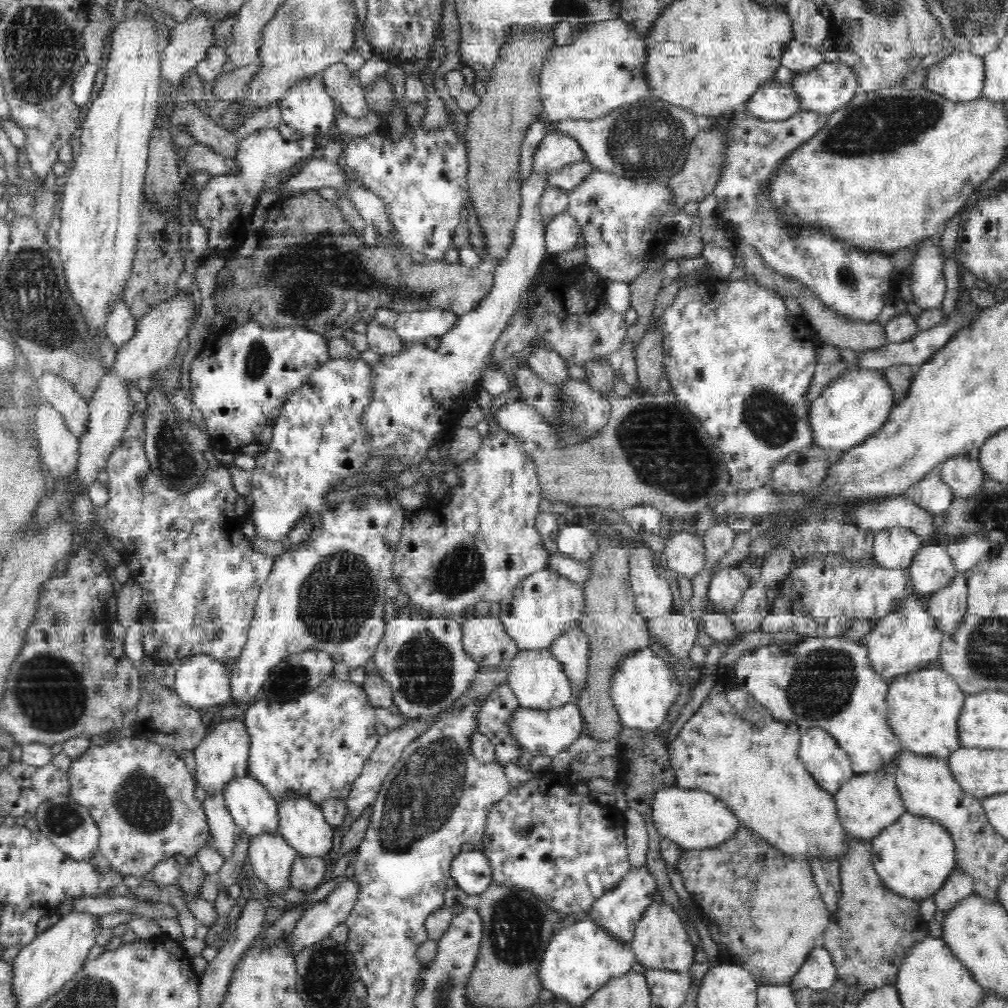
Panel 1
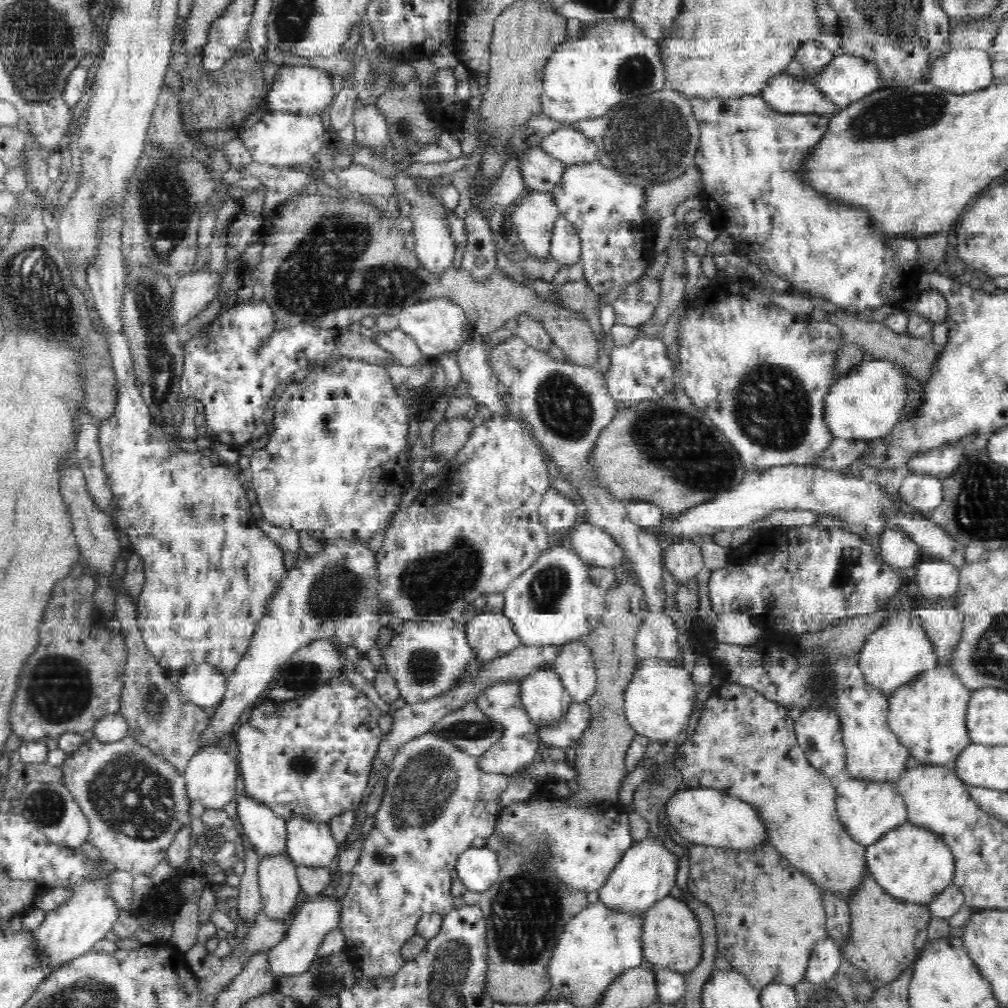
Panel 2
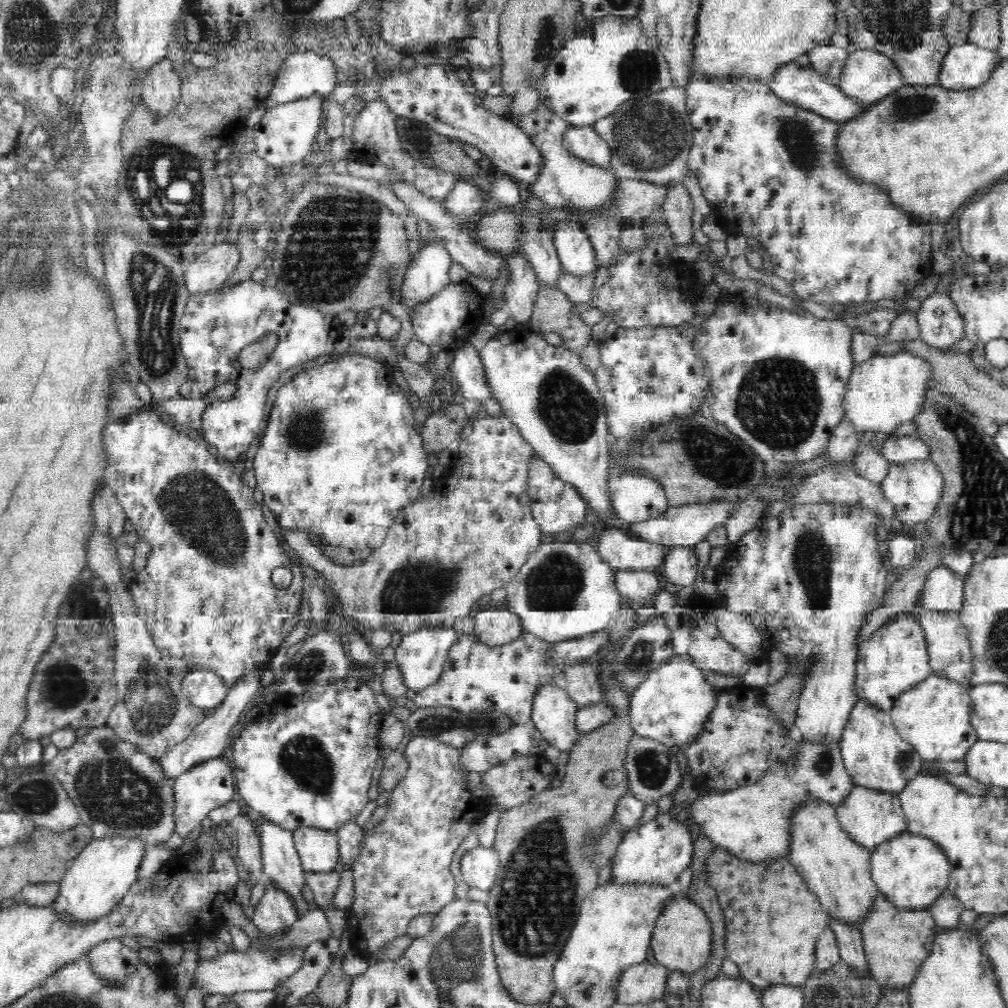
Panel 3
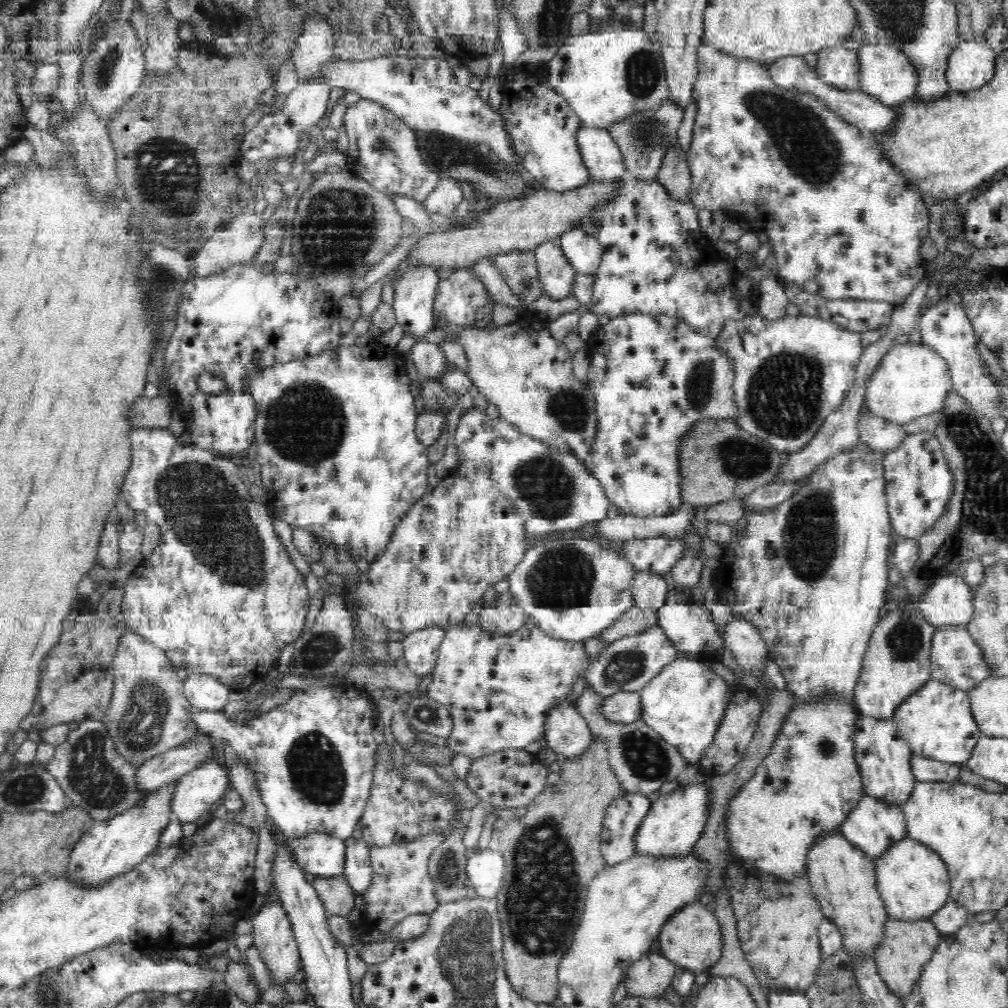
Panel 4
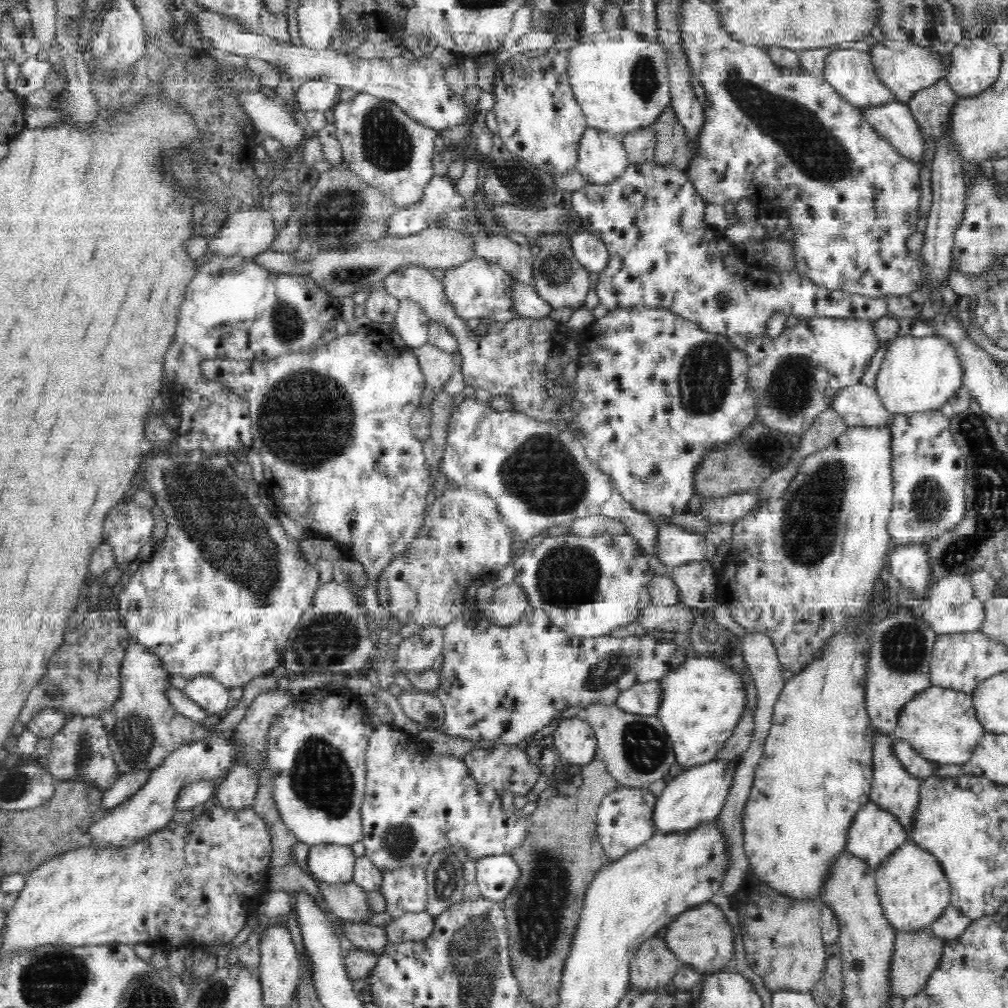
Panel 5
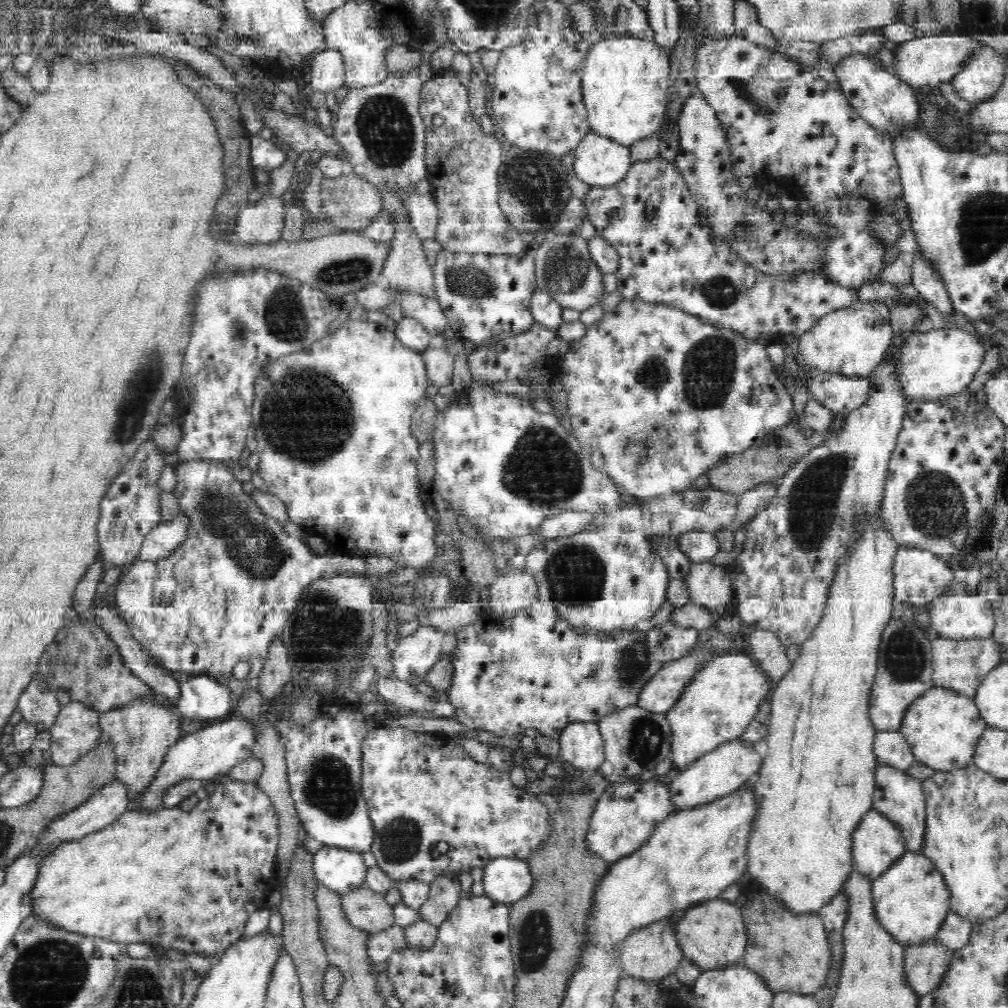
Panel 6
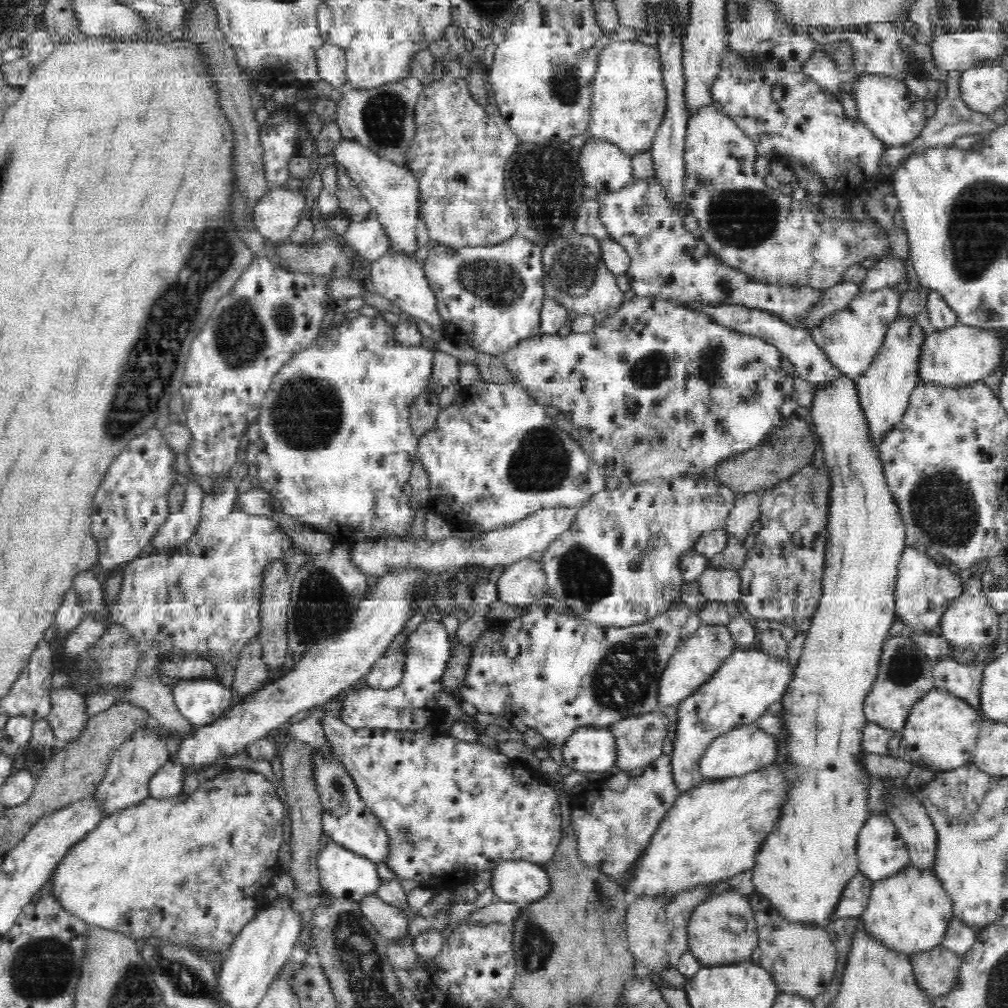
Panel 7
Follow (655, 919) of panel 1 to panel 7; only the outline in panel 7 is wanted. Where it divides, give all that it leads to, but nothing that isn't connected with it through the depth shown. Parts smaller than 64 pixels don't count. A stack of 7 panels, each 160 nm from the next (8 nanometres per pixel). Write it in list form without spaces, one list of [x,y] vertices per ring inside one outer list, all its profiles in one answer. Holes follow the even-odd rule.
[[[724,892],[724,894],[712,896],[708,902],[700,904],[697,908],[698,910],[692,913],[687,931],[689,951],[699,958],[702,965],[722,965],[750,960],[752,953],[759,948],[759,936],[756,922],[754,922],[754,912],[746,896],[738,892]],[[732,916],[742,918],[746,926],[738,932],[732,930],[730,928]]]

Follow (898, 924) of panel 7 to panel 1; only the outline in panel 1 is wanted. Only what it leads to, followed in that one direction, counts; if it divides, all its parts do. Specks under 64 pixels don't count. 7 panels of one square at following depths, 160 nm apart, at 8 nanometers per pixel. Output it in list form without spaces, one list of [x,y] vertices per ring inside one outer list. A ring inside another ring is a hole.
[[[908,812],[871,840],[870,860],[888,890],[919,902],[938,892],[947,878],[956,871],[955,850],[950,833],[936,821]]]

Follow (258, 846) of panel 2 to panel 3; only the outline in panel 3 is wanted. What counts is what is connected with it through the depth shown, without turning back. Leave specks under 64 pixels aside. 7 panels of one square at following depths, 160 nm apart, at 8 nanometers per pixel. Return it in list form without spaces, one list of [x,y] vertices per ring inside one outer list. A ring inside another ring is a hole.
[[[264,820],[261,827],[261,863],[262,863],[262,878],[267,881],[267,884],[284,891],[296,913],[300,916],[306,916],[310,911],[310,902],[304,898],[302,890],[306,888],[307,885],[307,872],[302,866],[299,854],[297,853],[297,848],[295,847],[295,842],[293,841],[293,833],[290,831],[282,830],[282,828],[273,825],[270,821]]]

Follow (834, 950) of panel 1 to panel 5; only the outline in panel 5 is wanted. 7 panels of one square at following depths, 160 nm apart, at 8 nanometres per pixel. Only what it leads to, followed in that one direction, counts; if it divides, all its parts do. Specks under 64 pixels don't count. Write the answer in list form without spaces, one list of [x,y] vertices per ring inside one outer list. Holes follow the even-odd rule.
[[[928,928],[915,933],[897,933],[895,938],[896,950],[892,961],[891,985],[896,998],[906,1002],[915,994],[921,993],[932,978],[935,970],[943,960],[945,943],[933,935]]]

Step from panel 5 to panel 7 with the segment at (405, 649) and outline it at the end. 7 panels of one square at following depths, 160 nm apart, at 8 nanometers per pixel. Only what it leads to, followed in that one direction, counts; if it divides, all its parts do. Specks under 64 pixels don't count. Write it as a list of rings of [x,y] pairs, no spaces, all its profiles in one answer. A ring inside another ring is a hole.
[[[432,620],[420,623],[406,643],[410,658],[406,660],[406,668],[398,684],[384,690],[356,682],[340,695],[342,709],[337,714],[344,724],[355,729],[426,731],[435,734],[448,722],[450,717],[438,705],[438,696],[452,691],[447,690],[443,683],[453,649],[443,623]]]

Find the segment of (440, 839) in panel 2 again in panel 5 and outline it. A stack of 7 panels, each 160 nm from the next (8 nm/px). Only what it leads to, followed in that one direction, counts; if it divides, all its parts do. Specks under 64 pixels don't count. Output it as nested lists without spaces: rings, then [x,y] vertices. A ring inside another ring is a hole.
[[[412,867],[383,871],[381,893],[387,902],[387,912],[393,918],[406,913],[424,912],[427,906],[427,878],[425,870]]]

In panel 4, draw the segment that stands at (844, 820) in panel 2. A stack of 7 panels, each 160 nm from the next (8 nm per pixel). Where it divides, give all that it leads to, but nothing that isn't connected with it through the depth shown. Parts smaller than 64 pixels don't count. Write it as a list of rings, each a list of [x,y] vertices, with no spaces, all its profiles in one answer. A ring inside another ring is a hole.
[[[866,796],[852,810],[839,832],[850,844],[873,860],[886,853],[891,846],[907,837],[903,810],[900,807],[889,805],[870,796]]]

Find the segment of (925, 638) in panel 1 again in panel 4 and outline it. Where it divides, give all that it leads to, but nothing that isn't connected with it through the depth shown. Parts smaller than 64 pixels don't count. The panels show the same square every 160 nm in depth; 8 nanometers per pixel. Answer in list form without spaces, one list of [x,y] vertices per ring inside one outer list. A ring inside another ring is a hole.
[[[914,605],[902,610],[890,610],[881,619],[882,622],[878,621],[878,624],[884,626],[886,638],[872,640],[874,633],[871,634],[864,654],[863,668],[852,695],[862,716],[894,723],[894,713],[900,704],[911,694],[918,692],[931,679],[931,650],[933,636],[937,630],[930,624],[930,640],[912,638],[916,632],[914,622],[920,622],[920,626],[922,626],[922,622],[929,623],[922,613],[916,612]],[[920,616],[922,616],[922,620],[918,620]]]

